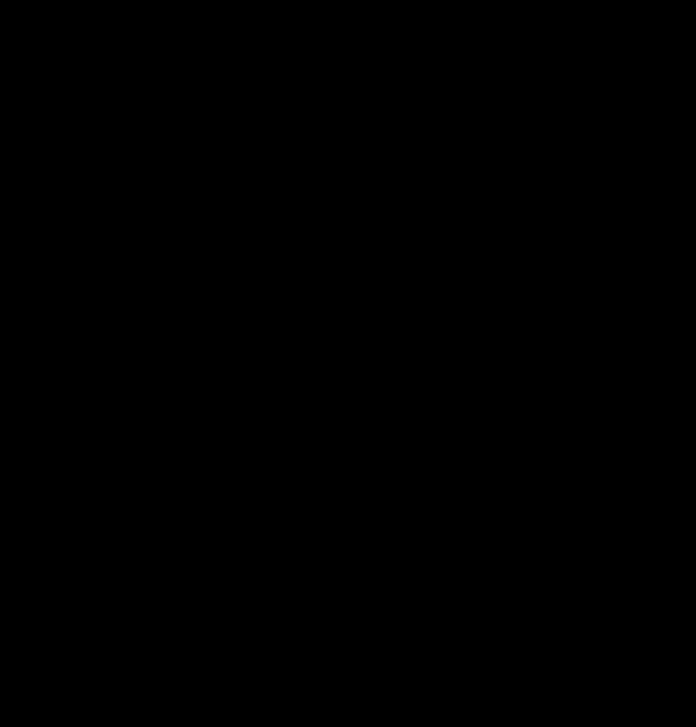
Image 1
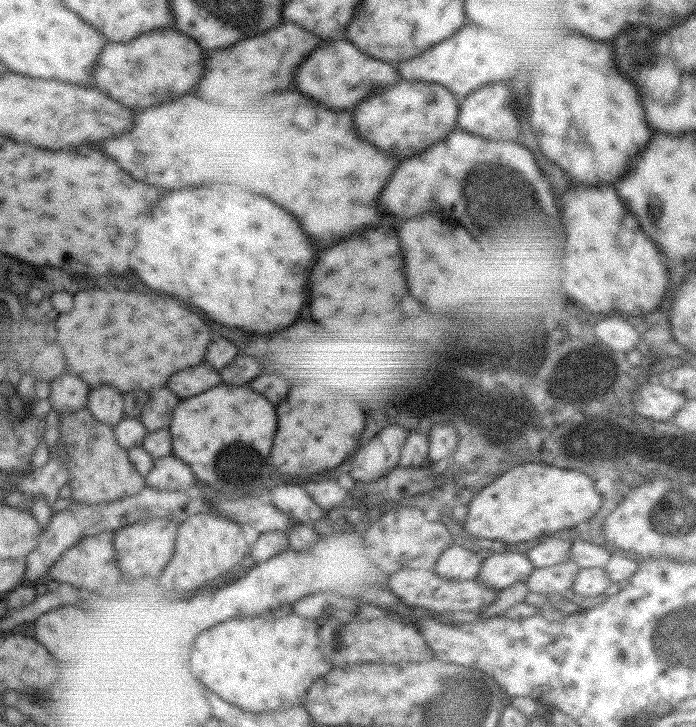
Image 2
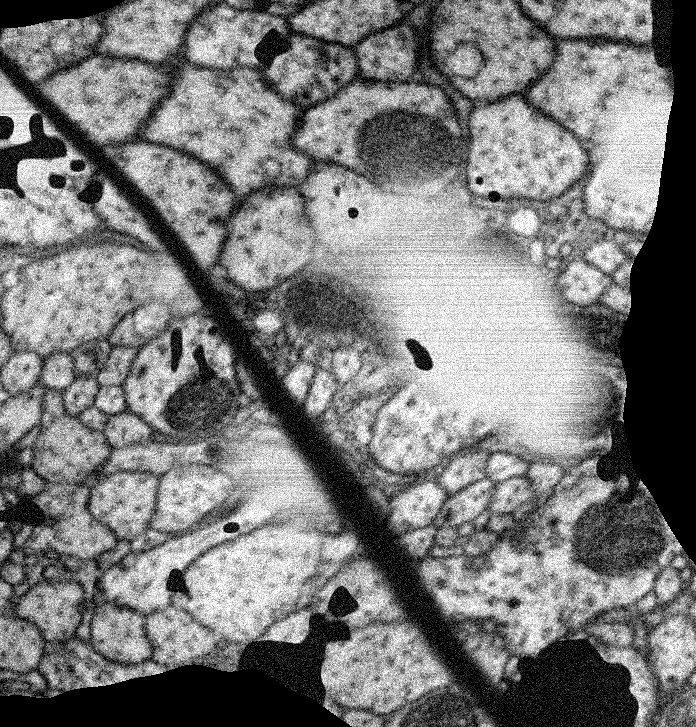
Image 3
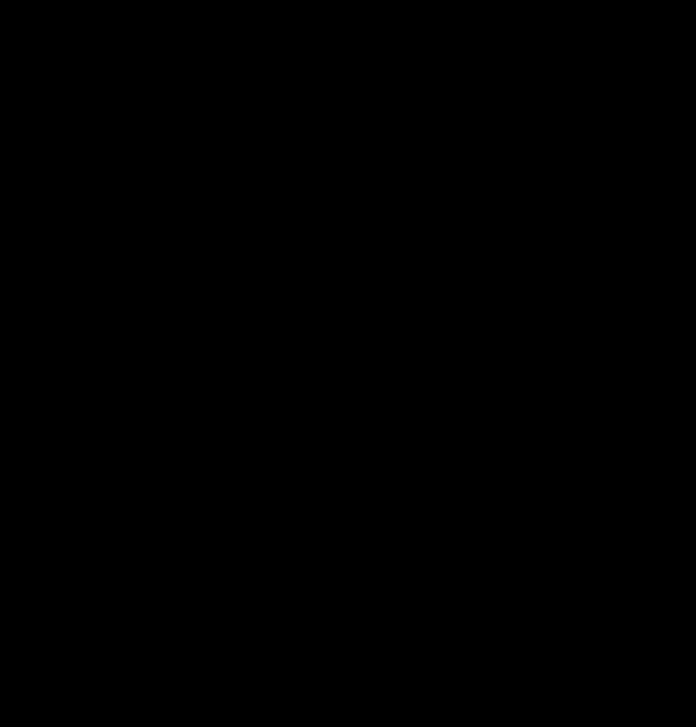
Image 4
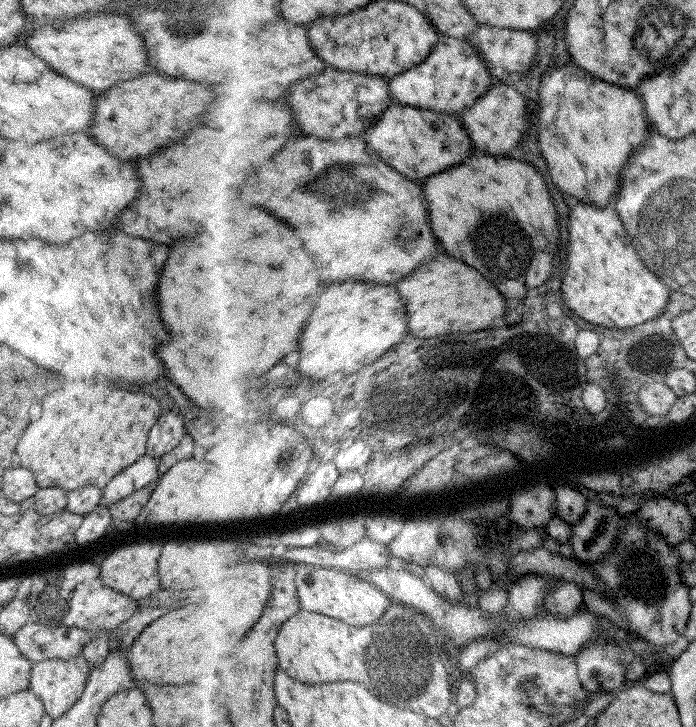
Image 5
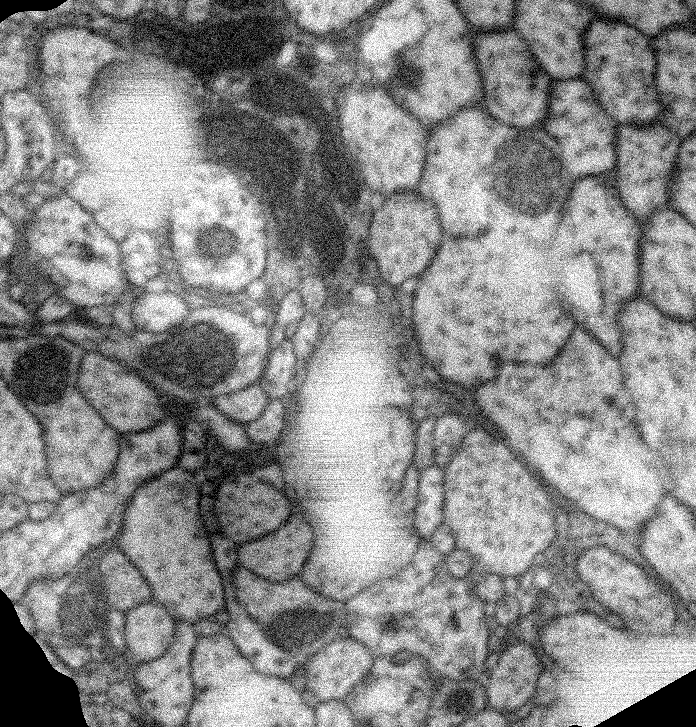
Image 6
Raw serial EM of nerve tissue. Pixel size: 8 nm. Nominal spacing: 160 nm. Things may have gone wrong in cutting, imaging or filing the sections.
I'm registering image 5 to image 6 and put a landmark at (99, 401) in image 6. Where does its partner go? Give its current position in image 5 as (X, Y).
(344, 616)

